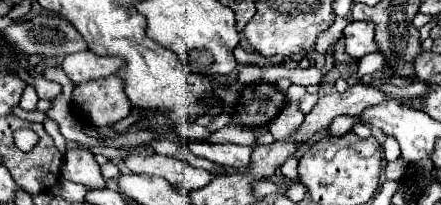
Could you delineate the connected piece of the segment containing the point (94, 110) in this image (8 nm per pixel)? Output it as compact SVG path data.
M118 75L76 85L72 101L84 111L86 119L96 127L116 123L128 117L132 109L130 99L124 93L124 81L118 79Z

